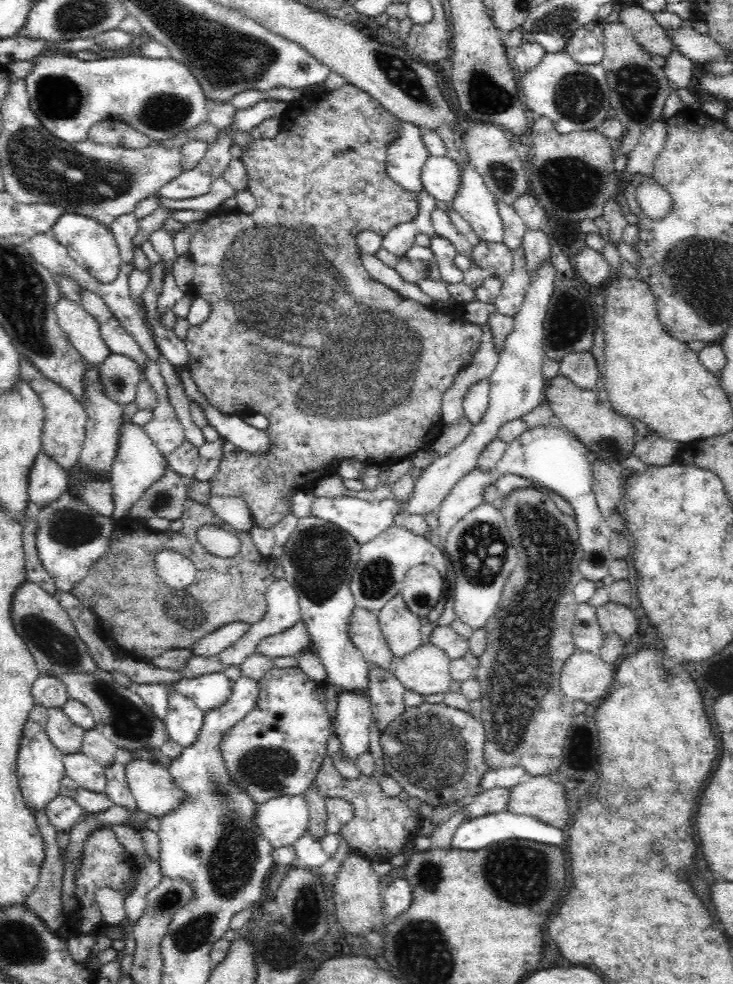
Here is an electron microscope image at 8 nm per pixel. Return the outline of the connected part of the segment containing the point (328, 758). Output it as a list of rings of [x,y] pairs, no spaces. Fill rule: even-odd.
[[[332,734],[321,767],[315,776],[317,791],[324,797],[342,798],[354,807],[354,816],[348,820],[347,826],[338,832],[351,850],[356,848],[357,852],[361,852],[371,863],[388,863],[395,856],[404,854],[408,843],[414,842],[422,828],[424,817],[397,796],[386,796],[378,778],[373,775],[360,774],[359,777],[352,779],[343,777],[332,765],[332,758],[340,748],[340,739]]]

